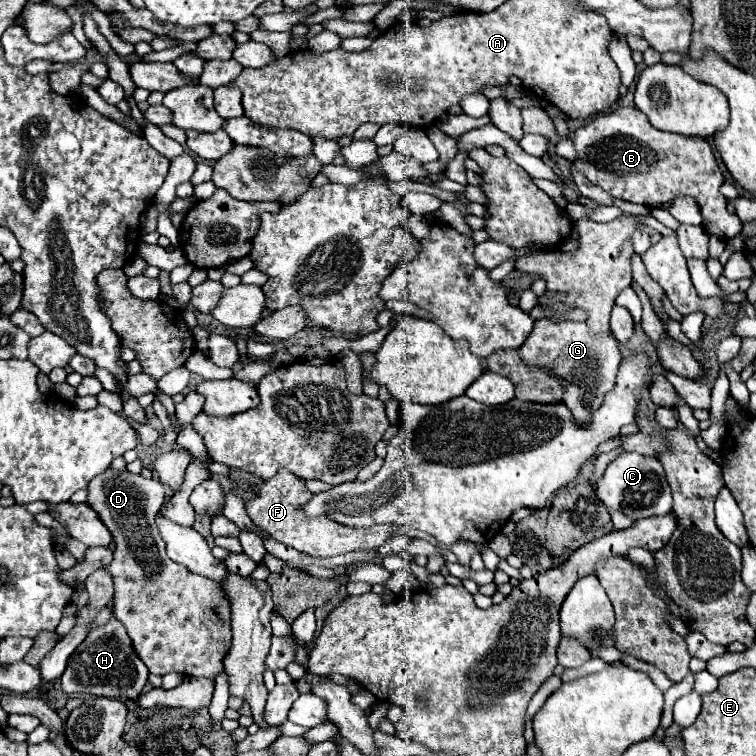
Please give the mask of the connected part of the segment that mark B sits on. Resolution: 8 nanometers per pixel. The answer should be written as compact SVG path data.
M616 108L578 128L574 146L578 150L574 166L608 194L650 208L672 202L678 196L692 196L700 204L708 234L718 236L720 240L730 240L742 230L740 218L726 210L728 202L720 194L720 178L724 182L724 176L720 174L712 146L704 138L654 130L638 108Z

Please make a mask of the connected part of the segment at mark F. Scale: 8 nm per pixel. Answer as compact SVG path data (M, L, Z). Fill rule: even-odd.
M280 468L276 476L272 476L260 486L260 492L252 500L246 500L246 512L250 520L254 522L252 532L258 536L268 534L276 542L282 542L314 558L332 558L332 556L354 552L354 550L372 550L382 546L390 538L390 530L394 528L392 524L388 526L380 524L370 528L350 528L330 520L328 516L316 516L316 518L306 516L302 508L310 502L310 498L312 498L312 492L306 488L304 480L296 476L294 472Z

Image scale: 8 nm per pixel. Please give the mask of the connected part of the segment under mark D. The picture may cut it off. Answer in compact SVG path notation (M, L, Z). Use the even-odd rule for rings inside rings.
M106 468L88 484L86 504L100 516L114 538L114 560L106 566L116 586L114 616L124 624L132 648L152 674L178 672L186 676L216 678L222 670L222 660L230 648L230 606L224 600L222 588L204 576L188 572L166 556L164 540L156 526L156 516L164 504L164 486L156 478L144 478L130 470Z

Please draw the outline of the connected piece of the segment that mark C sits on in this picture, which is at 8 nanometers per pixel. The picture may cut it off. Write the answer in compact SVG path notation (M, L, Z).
M624 452L608 464L596 482L596 498L610 510L620 510L632 520L648 516L666 516L672 512L672 492L664 476L664 468L656 458L638 452Z

